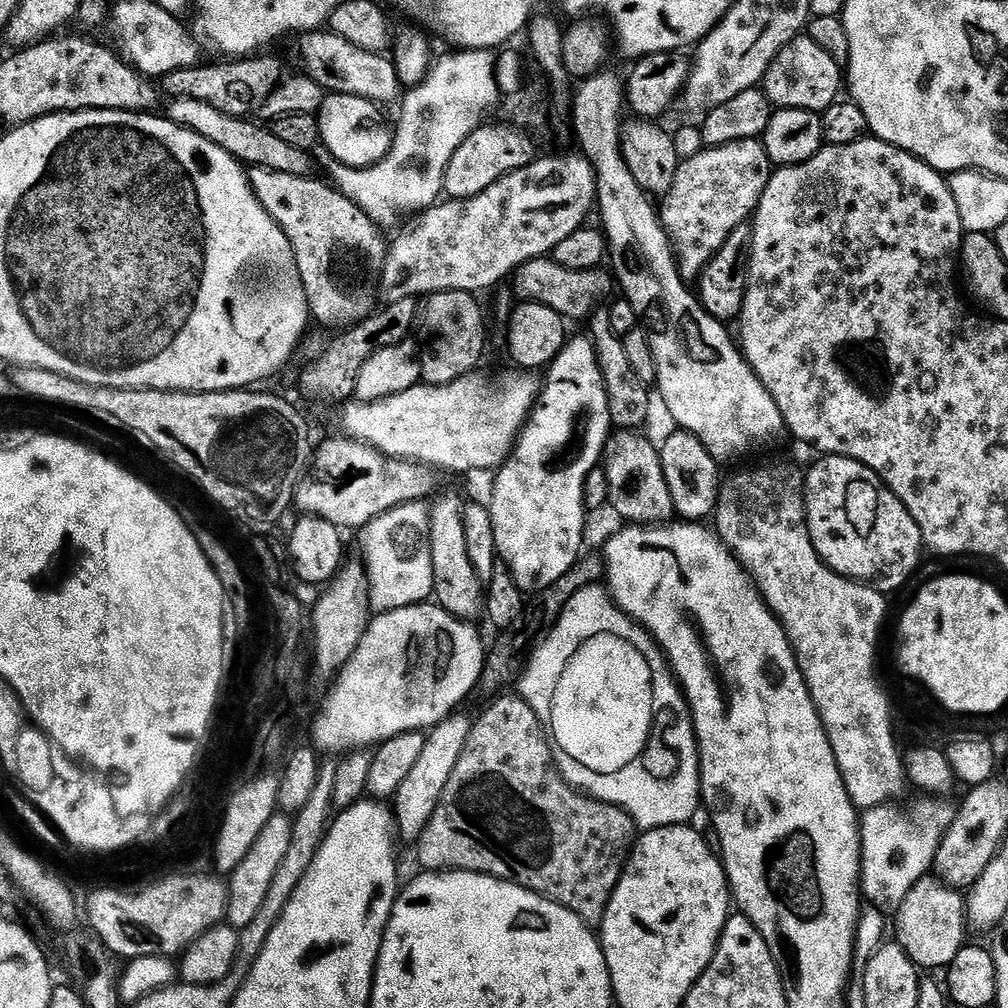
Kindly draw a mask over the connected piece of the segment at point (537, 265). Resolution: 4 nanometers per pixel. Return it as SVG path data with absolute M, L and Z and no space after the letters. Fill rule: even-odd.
M549 257L528 260L527 263L520 265L512 279L514 279L514 292L519 301L550 306L556 313L570 320L589 317L595 309L597 298L606 295L611 288L614 288L613 279L607 271L568 270Z

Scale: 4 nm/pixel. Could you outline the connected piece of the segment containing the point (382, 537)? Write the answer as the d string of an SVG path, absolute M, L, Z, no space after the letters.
M427 503L399 504L374 518L359 533L362 565L368 579L368 607L379 614L427 601L433 595L430 550L430 508Z

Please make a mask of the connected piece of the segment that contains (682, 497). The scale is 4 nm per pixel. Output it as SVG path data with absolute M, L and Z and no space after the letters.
M675 430L676 432L672 432L668 437L665 438L664 444L661 443L659 445L659 452L661 456L661 464L662 470L665 472L666 484L670 488L670 496L673 498L673 506L675 508L675 515L677 517L685 516L683 519L688 522L700 522L705 518L703 516L711 517L716 510L716 499L718 498L718 494L720 493L720 486L722 483L722 475L720 476L720 468L721 465L717 462L717 460L712 457L710 454L710 450L706 450L706 446L702 446L702 442L697 438L694 434L690 434L689 432L685 432L683 430Z

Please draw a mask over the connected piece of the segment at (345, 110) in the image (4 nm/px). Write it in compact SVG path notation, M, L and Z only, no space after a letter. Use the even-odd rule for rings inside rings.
M334 92L324 97L318 119L320 121L320 139L323 147L328 147L327 155L344 163L347 168L368 168L382 162L391 150L393 125L383 116L381 105L370 102L366 98L358 98L352 92Z

